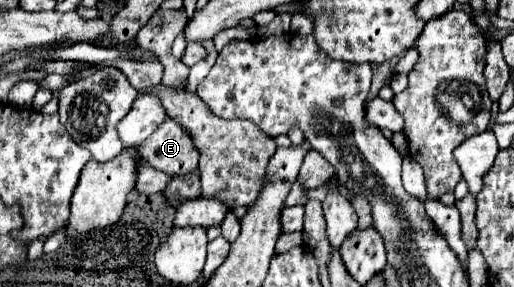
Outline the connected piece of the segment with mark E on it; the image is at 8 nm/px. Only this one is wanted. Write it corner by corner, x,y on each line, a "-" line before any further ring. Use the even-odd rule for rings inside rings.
166,118
164,124
138,146
138,152
152,168
170,176
194,172
200,158
192,138
170,118

